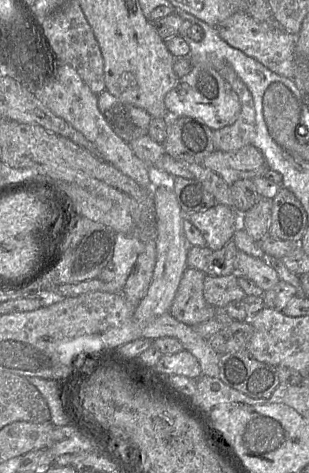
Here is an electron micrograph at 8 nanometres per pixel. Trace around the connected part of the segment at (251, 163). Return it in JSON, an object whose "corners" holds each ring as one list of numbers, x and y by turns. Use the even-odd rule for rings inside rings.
{"corners":[[252,145,232,152,215,150,202,165,219,174,229,186,239,179,264,177,270,170,261,151]]}

